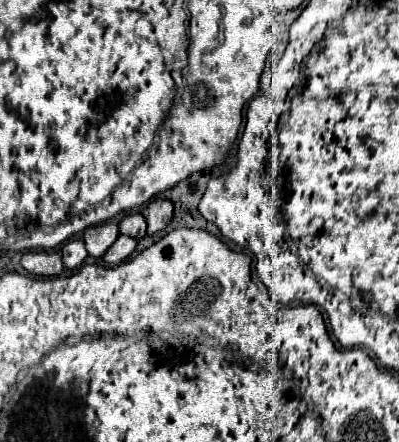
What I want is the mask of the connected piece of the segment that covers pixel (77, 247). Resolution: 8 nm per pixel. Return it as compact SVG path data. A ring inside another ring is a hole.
M70 240L62 246L62 262L68 270L74 270L74 268L82 266L86 256L88 256L88 252L86 252L82 240Z

